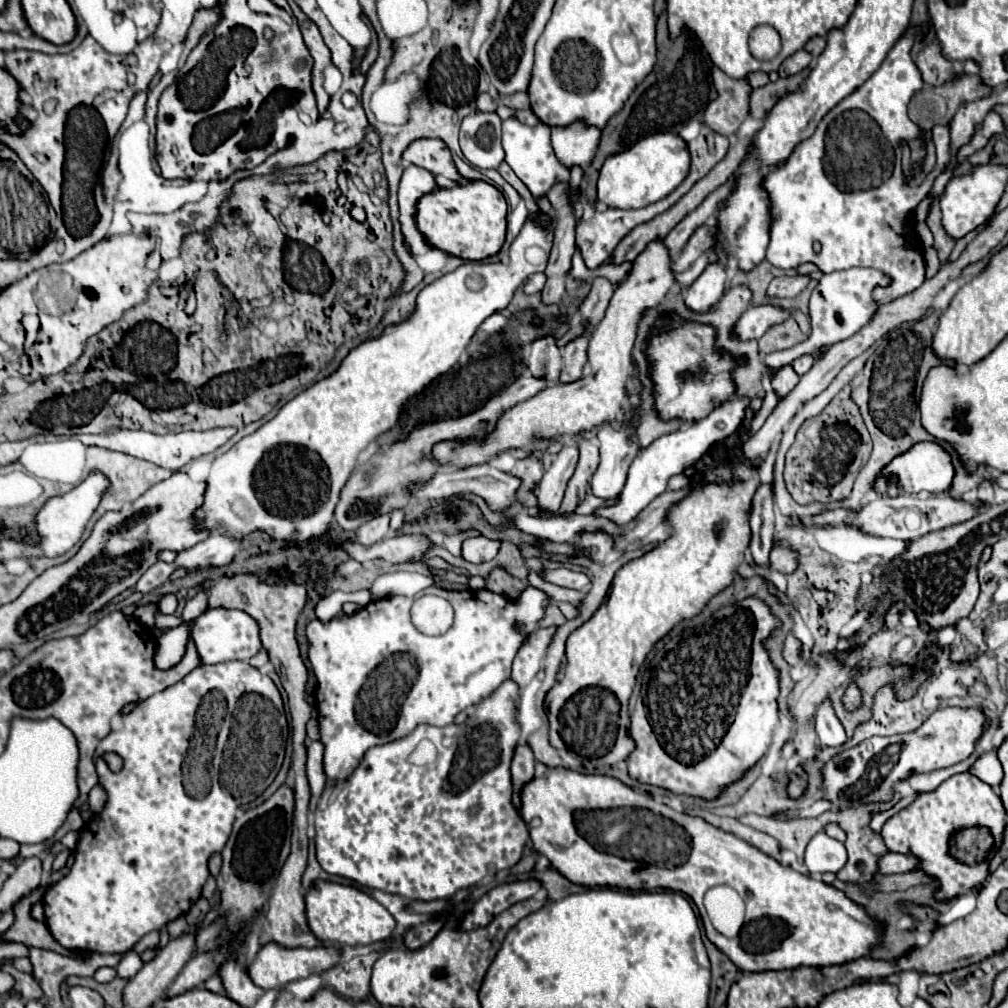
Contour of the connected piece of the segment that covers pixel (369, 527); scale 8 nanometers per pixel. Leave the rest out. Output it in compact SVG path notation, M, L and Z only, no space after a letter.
M379 516L377 520L369 520L369 524L363 524L359 528L359 542L363 546L371 546L375 542L381 542L389 534L389 516Z

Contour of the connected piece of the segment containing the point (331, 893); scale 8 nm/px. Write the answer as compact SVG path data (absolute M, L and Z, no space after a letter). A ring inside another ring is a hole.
M317 880L315 884L311 884L305 896L305 916L317 940L327 944L375 944L391 938L395 932L393 916L375 898L353 886L343 886L325 880Z

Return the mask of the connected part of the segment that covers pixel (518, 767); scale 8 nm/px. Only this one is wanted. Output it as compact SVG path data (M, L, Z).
M517 746L513 764L511 764L511 780L513 780L513 806L519 810L521 806L521 790L527 782L533 780L533 766L535 758L531 754L529 746Z

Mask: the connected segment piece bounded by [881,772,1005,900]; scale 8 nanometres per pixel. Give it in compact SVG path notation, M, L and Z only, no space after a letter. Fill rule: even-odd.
M969 772L955 774L947 778L937 790L921 794L913 804L903 808L899 814L891 816L881 836L889 852L913 852L921 858L921 868L929 874L935 874L941 882L941 890L937 892L937 900L945 900L955 894L971 892L975 884L979 884L989 873L989 863L985 860L985 876L975 876L969 872L969 866L955 856L951 856L951 838L965 828L987 828L993 838L1001 838L1005 826L1005 808L1001 798L993 794L991 786L981 782Z

